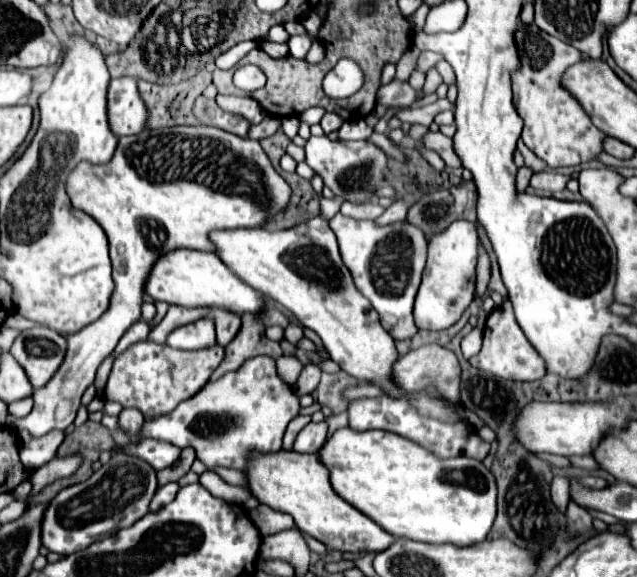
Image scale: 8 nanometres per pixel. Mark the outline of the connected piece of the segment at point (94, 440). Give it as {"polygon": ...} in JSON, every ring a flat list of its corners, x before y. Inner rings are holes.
{"polygon":[[85,421,81,427,75,427,67,439,61,443,61,447,57,449,55,457,67,457,67,455,81,455,83,463,79,465,79,469,71,475,71,477,63,477,57,479,53,483,49,483,47,487,43,487,37,495,31,495,27,505,35,505,35,501,51,501,63,487,81,483,85,479,91,477,91,463,99,459,99,449,109,451,113,447,111,441,111,433,107,433,107,429,103,429,101,423,93,423,93,421]]}

